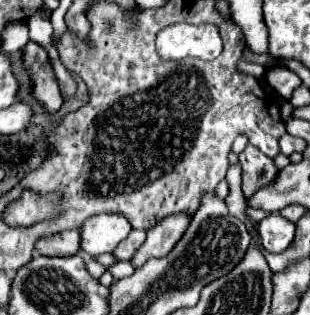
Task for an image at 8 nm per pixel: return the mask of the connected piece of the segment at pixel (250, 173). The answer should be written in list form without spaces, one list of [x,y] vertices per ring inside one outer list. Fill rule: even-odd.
[[[246,146],[240,152],[240,166],[242,166],[242,192],[244,196],[252,196],[256,188],[262,188],[264,184],[272,182],[272,176],[276,176],[278,168],[274,166],[268,156],[264,156],[260,150]]]

